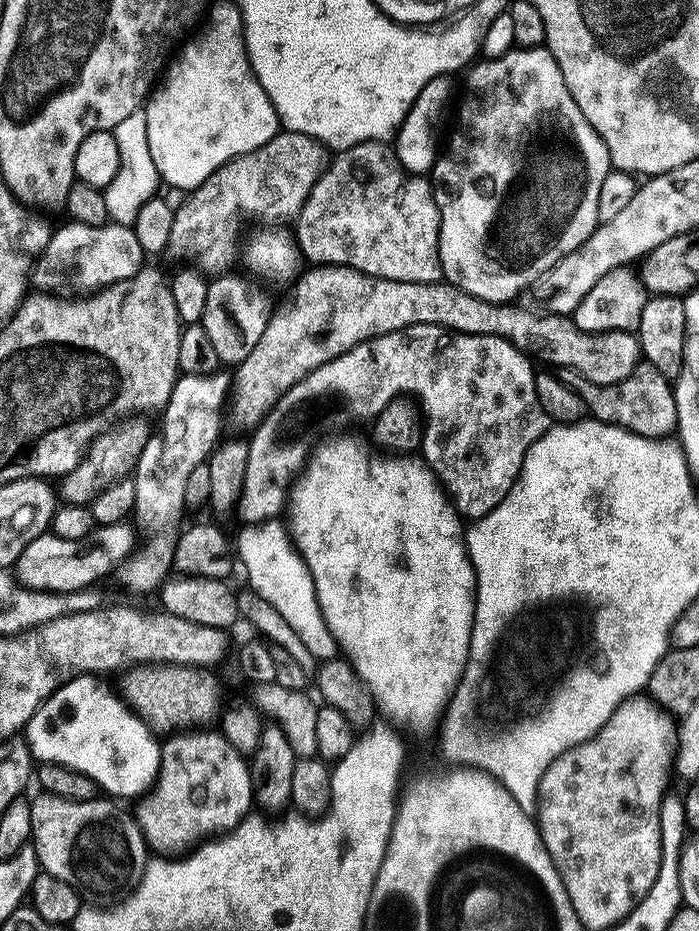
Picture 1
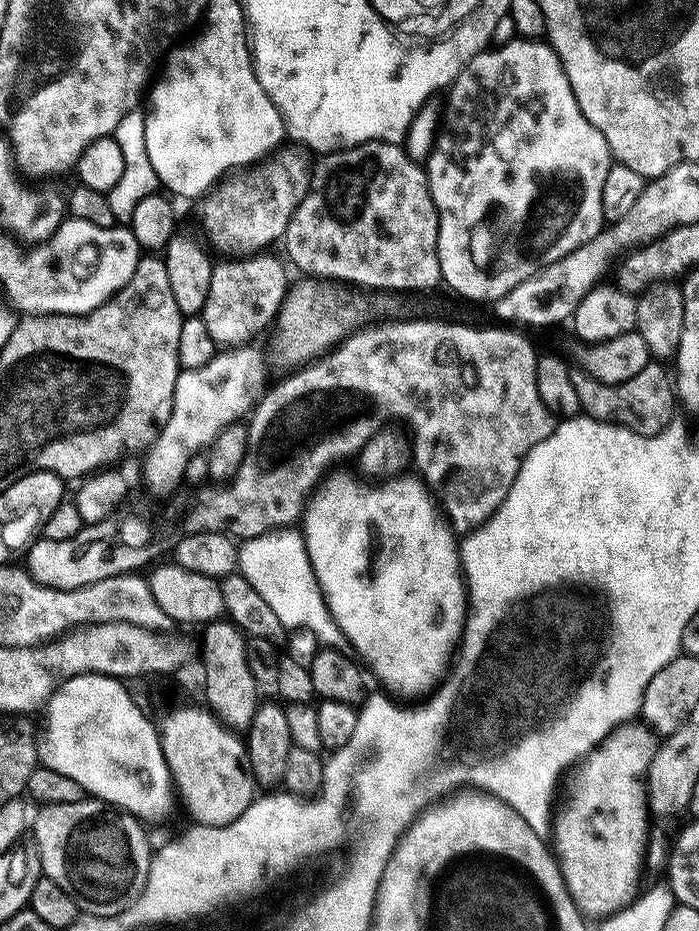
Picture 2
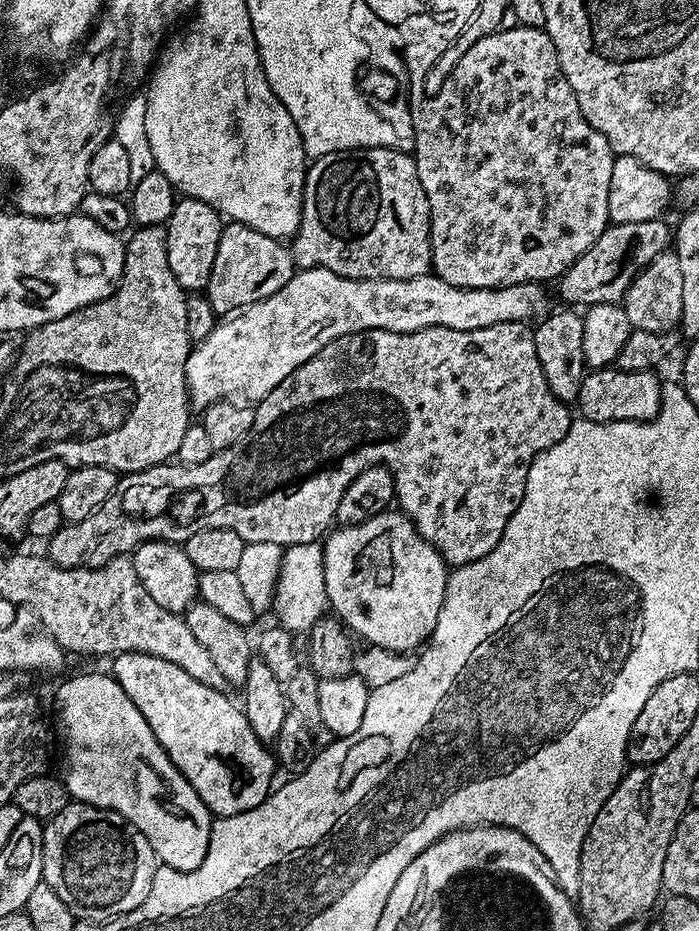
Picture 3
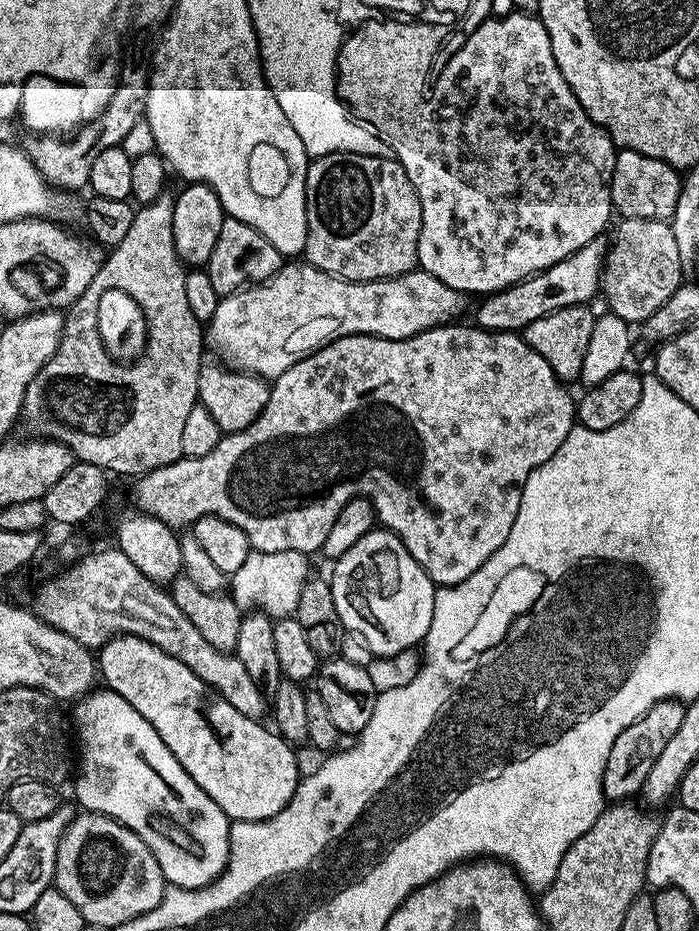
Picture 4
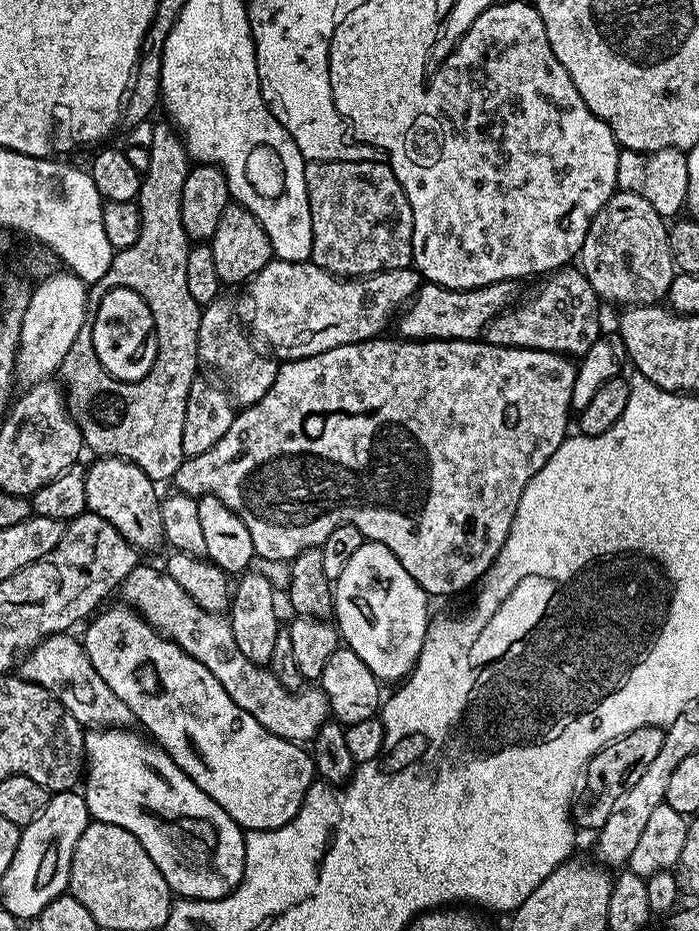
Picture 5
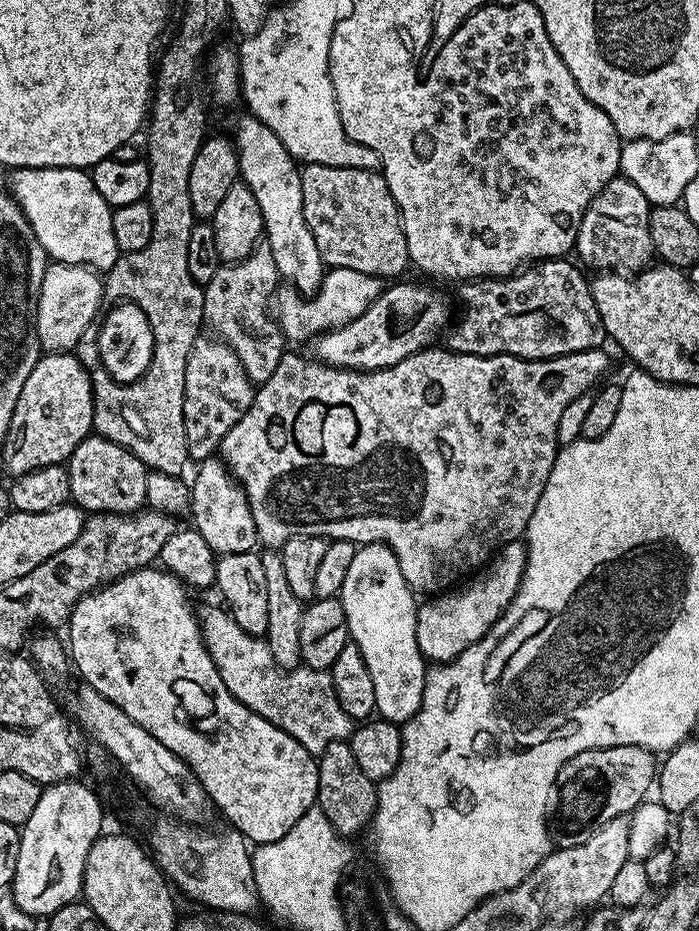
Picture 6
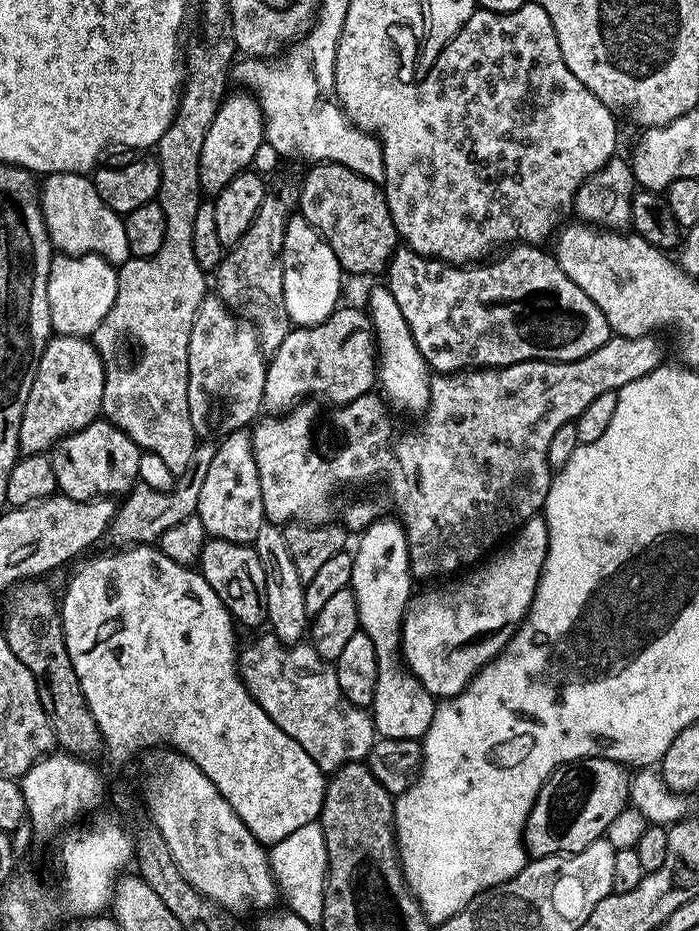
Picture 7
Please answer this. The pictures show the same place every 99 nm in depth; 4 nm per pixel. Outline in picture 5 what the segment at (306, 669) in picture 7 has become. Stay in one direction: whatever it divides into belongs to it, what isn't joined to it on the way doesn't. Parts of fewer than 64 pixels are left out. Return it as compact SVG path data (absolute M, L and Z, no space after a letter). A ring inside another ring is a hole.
M138 566L124 580L123 592L125 605L139 610L153 628L186 650L190 658L202 662L202 666L218 678L222 690L230 694L232 701L242 706L246 714L258 718L270 734L278 734L278 738L293 742L310 742L322 725L329 723L328 699L319 687L305 686L299 692L286 690L286 686L274 678L271 667L250 662L250 658L238 650L231 623L221 613L203 608L185 588L168 576L167 571Z

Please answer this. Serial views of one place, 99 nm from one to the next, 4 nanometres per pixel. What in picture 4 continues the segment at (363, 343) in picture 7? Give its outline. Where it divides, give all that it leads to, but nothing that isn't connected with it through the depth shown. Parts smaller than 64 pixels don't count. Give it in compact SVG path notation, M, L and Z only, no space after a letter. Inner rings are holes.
M598 235L590 242L586 242L586 246L574 250L574 254L562 258L562 262L554 262L554 266L514 286L485 295L481 299L484 301L476 308L475 327L483 328L485 332L519 333L530 322L538 322L538 318L554 310L579 304L591 305L591 300L598 296L602 288L604 262L609 247L609 241L603 235Z

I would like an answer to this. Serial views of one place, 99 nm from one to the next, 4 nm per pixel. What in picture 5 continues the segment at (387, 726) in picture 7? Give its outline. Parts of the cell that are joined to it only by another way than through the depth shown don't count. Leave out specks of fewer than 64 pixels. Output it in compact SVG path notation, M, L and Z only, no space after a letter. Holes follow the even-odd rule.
M365 542L334 582L334 623L340 639L381 682L400 682L416 666L428 633L430 597L386 546Z

